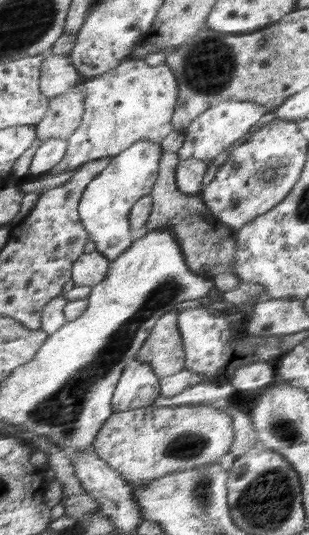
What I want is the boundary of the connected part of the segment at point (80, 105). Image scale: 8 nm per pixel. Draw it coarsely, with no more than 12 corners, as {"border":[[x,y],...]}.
{"border":[[86,82],[54,96],[35,125],[41,142],[67,140],[82,123]]}

